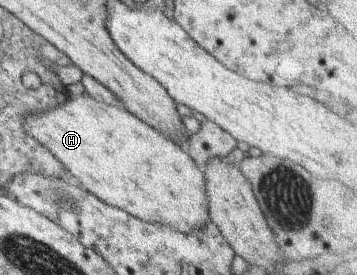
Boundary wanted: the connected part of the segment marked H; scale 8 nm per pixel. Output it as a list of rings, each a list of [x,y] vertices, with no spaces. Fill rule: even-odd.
[[[84,92],[76,97],[70,96],[58,108],[28,115],[23,121],[23,127],[27,135],[36,139],[61,162],[70,177],[86,189],[90,196],[126,211],[134,218],[163,224],[184,234],[198,232],[210,221],[203,169],[197,166],[188,150],[155,131],[126,109],[91,99]]]

